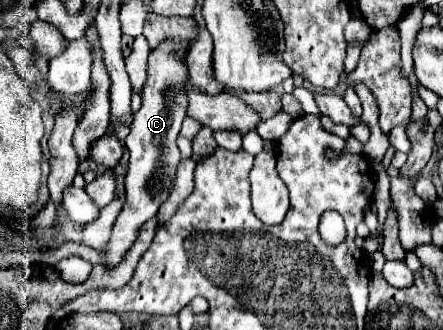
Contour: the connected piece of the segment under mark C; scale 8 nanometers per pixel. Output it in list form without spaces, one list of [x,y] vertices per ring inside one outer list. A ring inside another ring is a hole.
[[[170,41],[162,43],[156,51],[150,53],[150,59],[148,59],[148,81],[142,89],[142,107],[138,113],[134,113],[134,123],[126,137],[126,147],[130,151],[130,163],[128,163],[128,175],[126,175],[126,203],[124,203],[120,215],[116,217],[110,241],[106,243],[106,247],[102,251],[68,241],[47,250],[34,249],[30,251],[32,262],[55,267],[63,258],[80,256],[92,265],[104,265],[108,269],[114,269],[124,261],[124,257],[130,251],[130,247],[134,245],[136,235],[142,229],[142,225],[158,213],[160,203],[170,193],[172,179],[174,179],[176,167],[180,163],[180,149],[176,145],[176,137],[178,137],[180,125],[186,117],[186,113],[184,113],[186,111],[186,93],[184,93],[182,85],[188,77],[188,69],[186,69],[186,61],[182,63],[174,57],[172,47],[174,45],[170,45]]]

